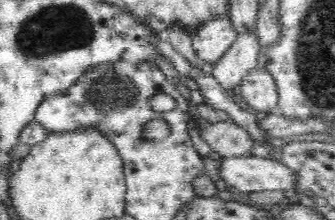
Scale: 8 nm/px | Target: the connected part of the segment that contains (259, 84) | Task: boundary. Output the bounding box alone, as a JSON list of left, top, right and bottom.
[239,69,277,114]

